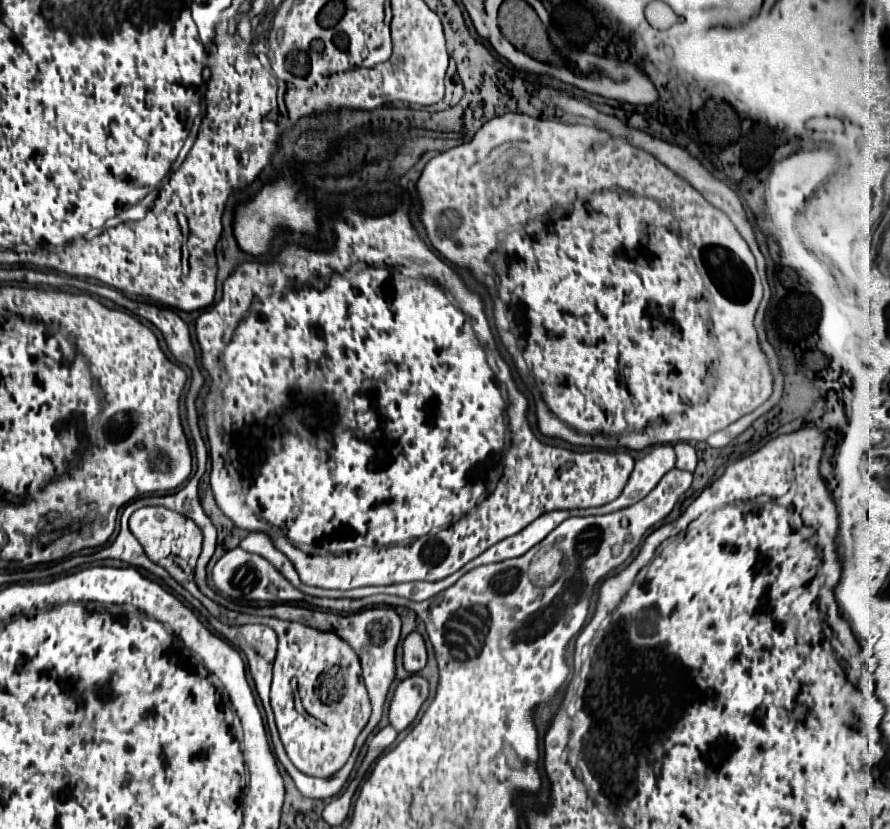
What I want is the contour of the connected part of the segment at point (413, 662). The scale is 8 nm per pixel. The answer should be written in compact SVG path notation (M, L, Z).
M413 631L403 641L403 665L409 673L417 673L425 667L425 663L427 663L425 641L417 631Z

